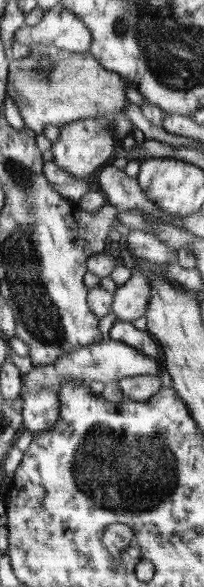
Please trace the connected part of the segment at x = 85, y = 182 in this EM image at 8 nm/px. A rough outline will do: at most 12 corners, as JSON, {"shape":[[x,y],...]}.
{"shape":[[55,162],[44,176],[73,203],[90,190],[89,178],[76,178]]}

